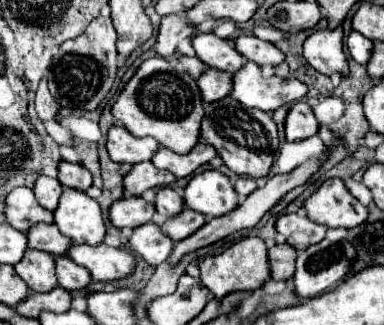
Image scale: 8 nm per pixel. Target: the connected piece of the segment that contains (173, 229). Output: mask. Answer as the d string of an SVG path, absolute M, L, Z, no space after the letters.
M186 208L178 218L168 218L160 226L162 226L162 230L166 230L166 234L170 234L170 238L174 238L174 242L178 242L178 240L184 240L184 238L192 236L204 224L206 224L204 214L198 214L190 208Z

